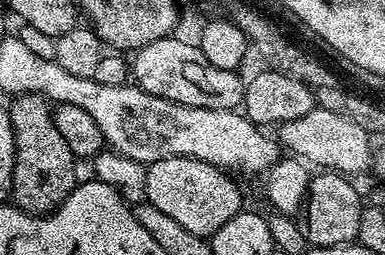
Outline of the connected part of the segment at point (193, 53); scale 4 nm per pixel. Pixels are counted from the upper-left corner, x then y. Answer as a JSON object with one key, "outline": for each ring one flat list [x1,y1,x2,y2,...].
{"outline":[[170,35,163,39,155,39,155,43,147,43,143,48,136,50,131,61,131,77,140,89,151,95,165,97,180,105,190,105,200,109,232,109,236,110,244,102,246,82,241,81,241,73,236,69,224,69,207,63,201,54,200,48,189,41,180,41,177,35]]}

